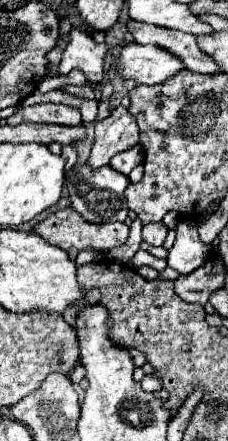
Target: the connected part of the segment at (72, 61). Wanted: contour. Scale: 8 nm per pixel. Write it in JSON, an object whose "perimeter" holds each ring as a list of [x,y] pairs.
{"perimeter":[[[71,29],[69,41],[63,45],[63,59],[59,65],[59,75],[69,75],[73,69],[79,69],[87,75],[91,83],[103,79],[103,57],[107,45],[99,45],[93,37],[81,29]]]}

